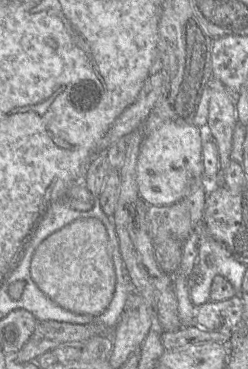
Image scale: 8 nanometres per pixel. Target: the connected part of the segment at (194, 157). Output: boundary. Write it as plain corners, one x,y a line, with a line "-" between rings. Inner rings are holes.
162,124
140,146
136,166
136,182
140,197
150,205
174,204
186,195
189,182
203,174
202,146
206,129
194,124

